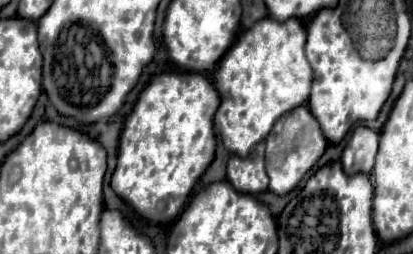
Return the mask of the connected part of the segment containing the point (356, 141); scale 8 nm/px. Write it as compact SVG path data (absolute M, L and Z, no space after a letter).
M357 127L341 155L341 165L347 175L369 175L375 163L379 135L367 127Z

